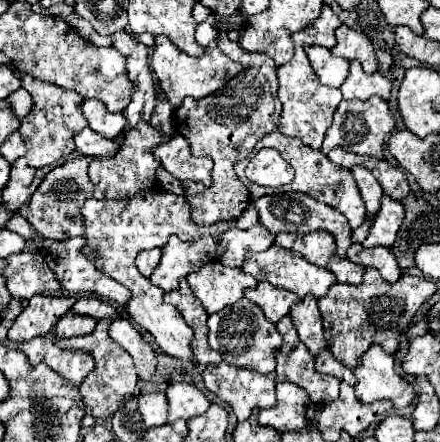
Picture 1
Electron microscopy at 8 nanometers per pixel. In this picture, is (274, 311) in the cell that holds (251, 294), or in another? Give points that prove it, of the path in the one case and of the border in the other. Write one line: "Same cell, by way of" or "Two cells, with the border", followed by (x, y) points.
Same cell, by way of (267, 299)

